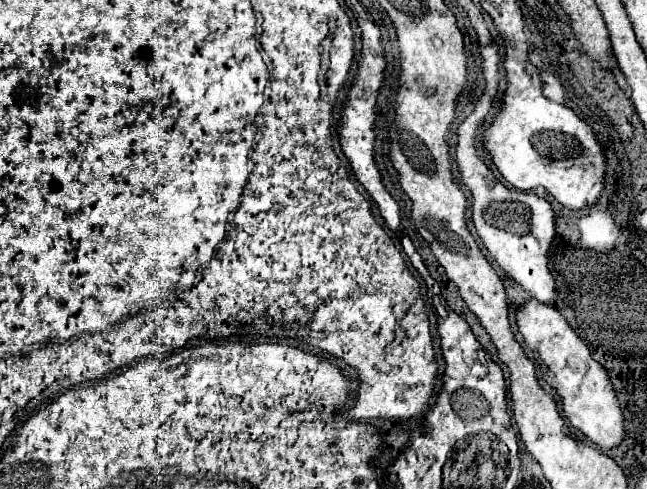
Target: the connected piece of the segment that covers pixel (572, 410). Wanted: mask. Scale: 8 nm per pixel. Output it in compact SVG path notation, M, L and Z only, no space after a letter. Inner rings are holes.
M528 300L516 314L516 324L530 350L538 350L540 364L544 366L544 380L556 388L562 400L566 418L574 428L588 436L596 446L610 450L624 440L624 414L616 398L616 390L608 370L592 358L586 342L570 328L566 318L548 304Z

